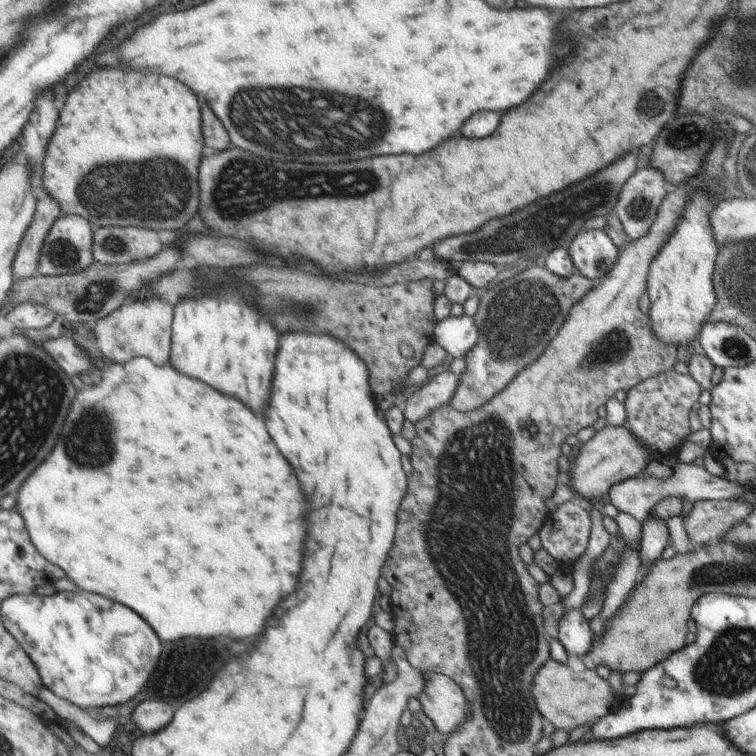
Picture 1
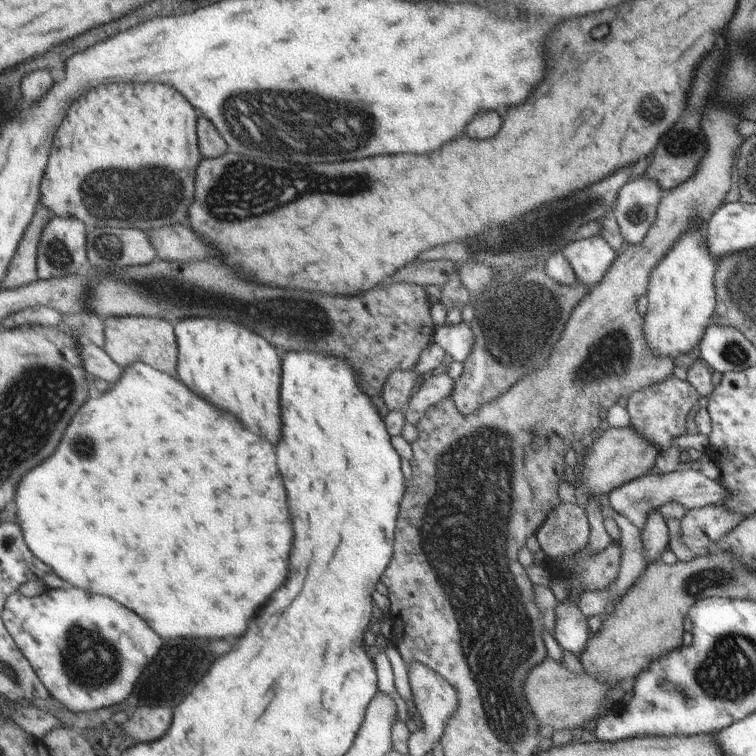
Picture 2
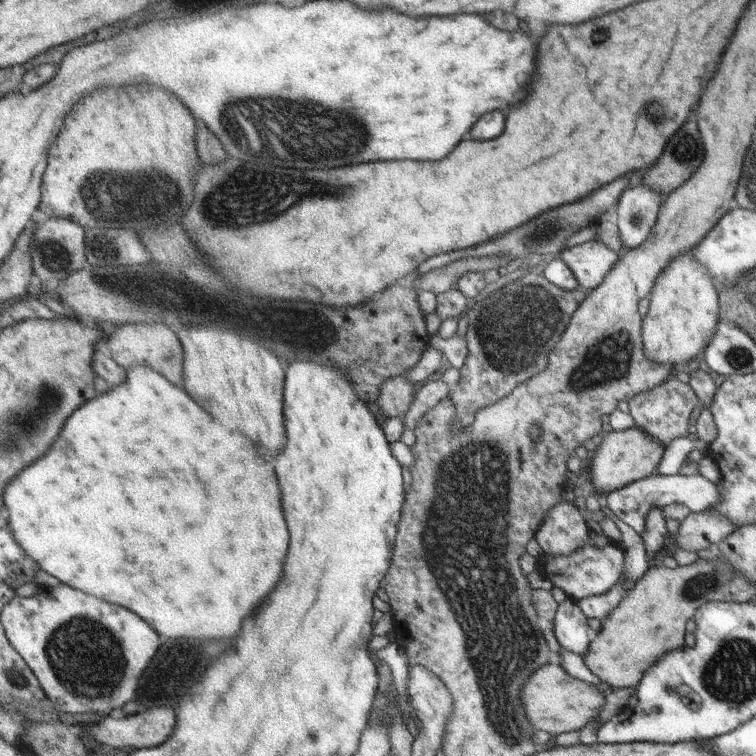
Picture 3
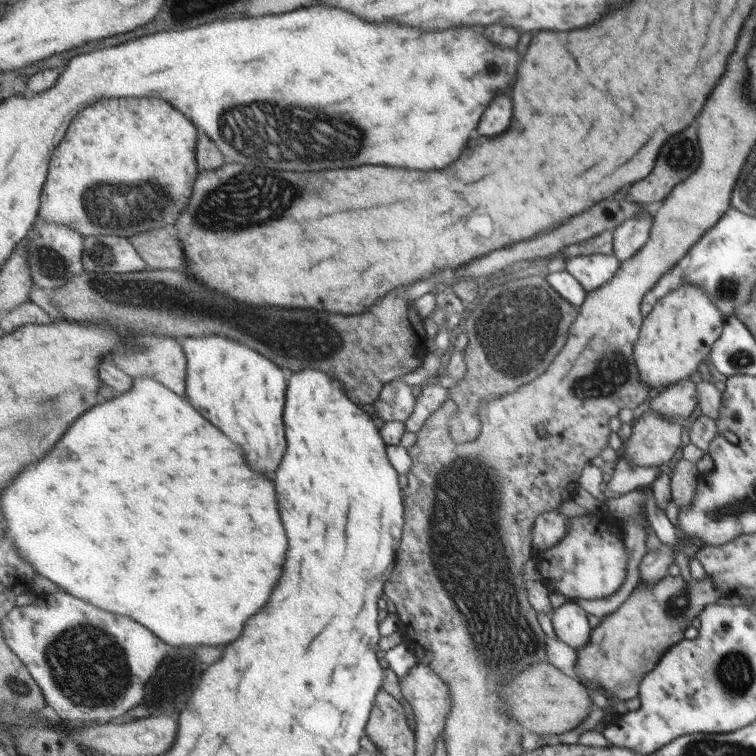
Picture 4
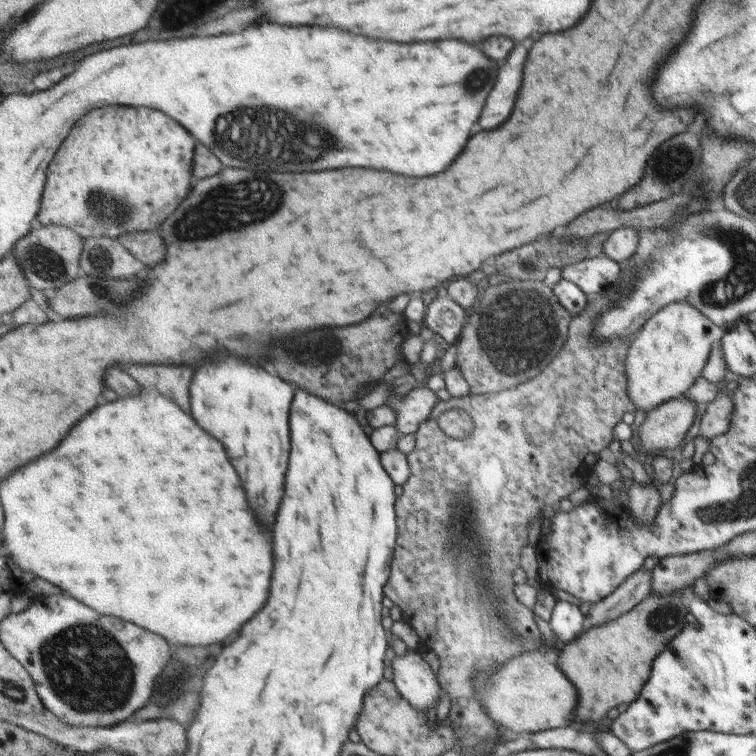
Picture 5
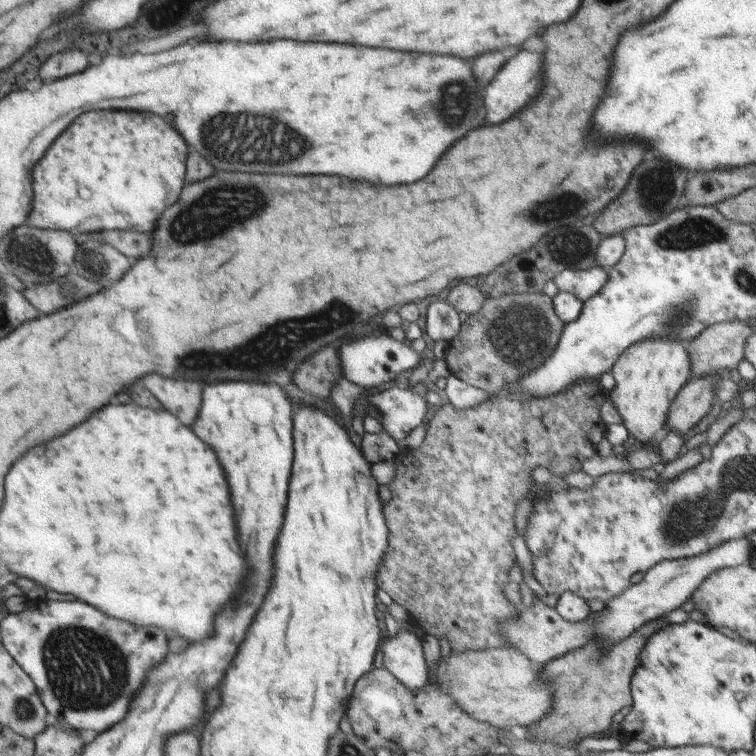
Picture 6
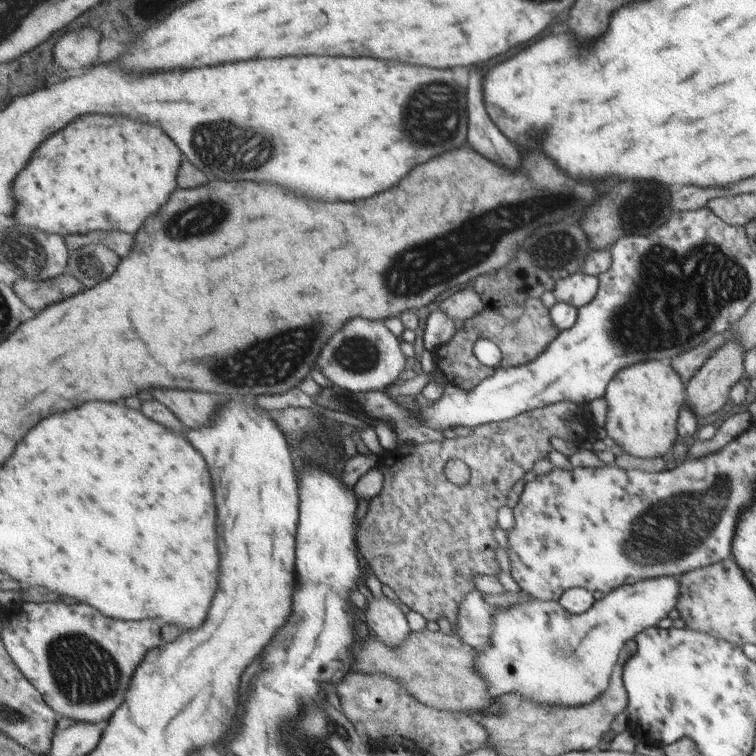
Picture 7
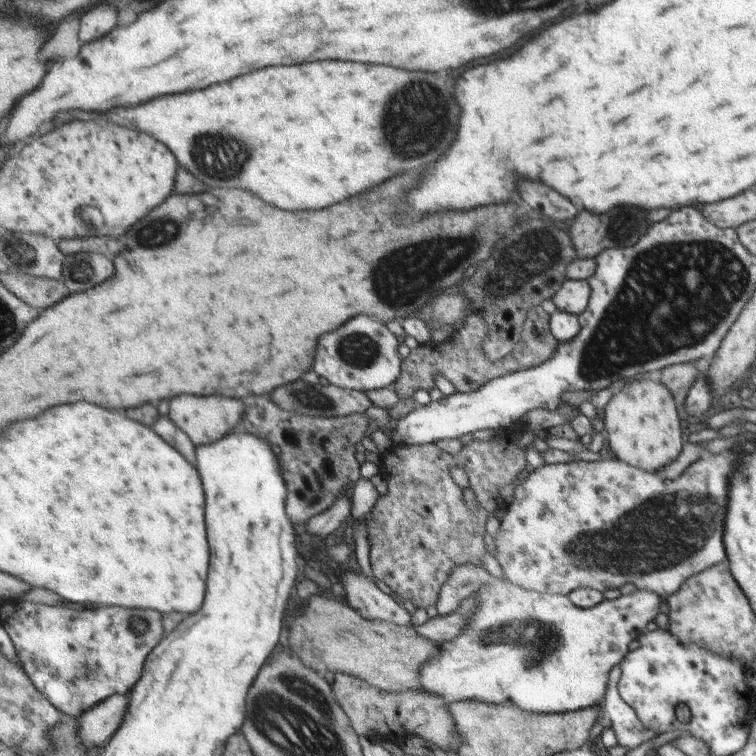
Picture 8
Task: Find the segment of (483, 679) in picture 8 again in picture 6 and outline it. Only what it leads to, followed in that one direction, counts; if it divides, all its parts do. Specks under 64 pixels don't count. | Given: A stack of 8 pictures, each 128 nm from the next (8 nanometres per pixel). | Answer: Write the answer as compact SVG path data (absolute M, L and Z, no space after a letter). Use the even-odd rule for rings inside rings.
M742 537L738 540L728 540L716 550L711 550L702 556L696 556L696 558L664 560L663 563L656 564L650 571L644 573L641 582L628 586L620 596L610 600L600 610L600 612L604 612L608 608L602 616L596 618L596 626L592 626L594 628L592 640L604 638L604 642L608 646L622 642L632 632L636 632L637 628L642 628L644 623L654 622L654 620L662 618L668 612L680 608L698 590L699 584L704 582L704 578L710 572L720 570L720 568L748 565L752 562L752 554L754 554L754 544L748 538Z

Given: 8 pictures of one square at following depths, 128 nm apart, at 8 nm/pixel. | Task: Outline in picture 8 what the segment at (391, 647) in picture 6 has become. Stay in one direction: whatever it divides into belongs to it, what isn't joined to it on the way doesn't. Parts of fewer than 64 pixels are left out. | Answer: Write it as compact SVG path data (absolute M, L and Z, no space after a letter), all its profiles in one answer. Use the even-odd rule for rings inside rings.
M350 570L338 579L344 585L345 601L366 620L384 620L403 627L410 625L410 614L396 597L382 592L373 578Z

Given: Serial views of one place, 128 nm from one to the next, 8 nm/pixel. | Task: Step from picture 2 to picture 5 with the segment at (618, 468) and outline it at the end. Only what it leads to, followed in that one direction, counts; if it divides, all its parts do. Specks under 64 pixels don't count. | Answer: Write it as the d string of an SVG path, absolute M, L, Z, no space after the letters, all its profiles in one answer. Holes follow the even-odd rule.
M685 394L647 412L639 428L642 448L656 456L680 446L696 418L696 404Z

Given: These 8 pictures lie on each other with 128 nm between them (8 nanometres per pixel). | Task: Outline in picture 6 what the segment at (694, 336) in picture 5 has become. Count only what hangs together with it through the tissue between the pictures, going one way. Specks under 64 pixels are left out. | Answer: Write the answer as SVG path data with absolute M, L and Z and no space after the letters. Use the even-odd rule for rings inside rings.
M670 338L642 340L635 347L628 347L611 370L615 385L609 394L610 401L621 417L621 425L644 444L652 442L648 438L652 438L656 432L668 428L666 422L672 410L672 403L678 398L682 388L694 377L687 344L682 340Z

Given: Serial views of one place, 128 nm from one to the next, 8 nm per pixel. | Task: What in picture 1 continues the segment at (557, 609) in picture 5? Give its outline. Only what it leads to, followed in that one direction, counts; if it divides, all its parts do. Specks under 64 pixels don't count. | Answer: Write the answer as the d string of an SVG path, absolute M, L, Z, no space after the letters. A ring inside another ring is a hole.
M566 610L559 619L558 639L568 656L584 656L594 640L594 634L588 625L589 620L581 610Z

